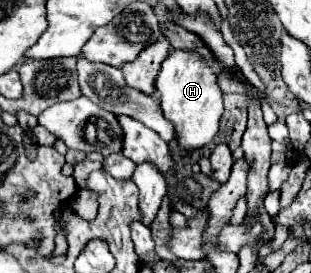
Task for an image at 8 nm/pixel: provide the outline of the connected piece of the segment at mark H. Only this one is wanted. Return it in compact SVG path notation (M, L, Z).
M171 50L157 76L157 90L161 94L163 114L175 124L177 140L183 150L201 148L215 138L223 114L223 94L217 86L215 72L205 66L199 54L191 54L189 50Z

